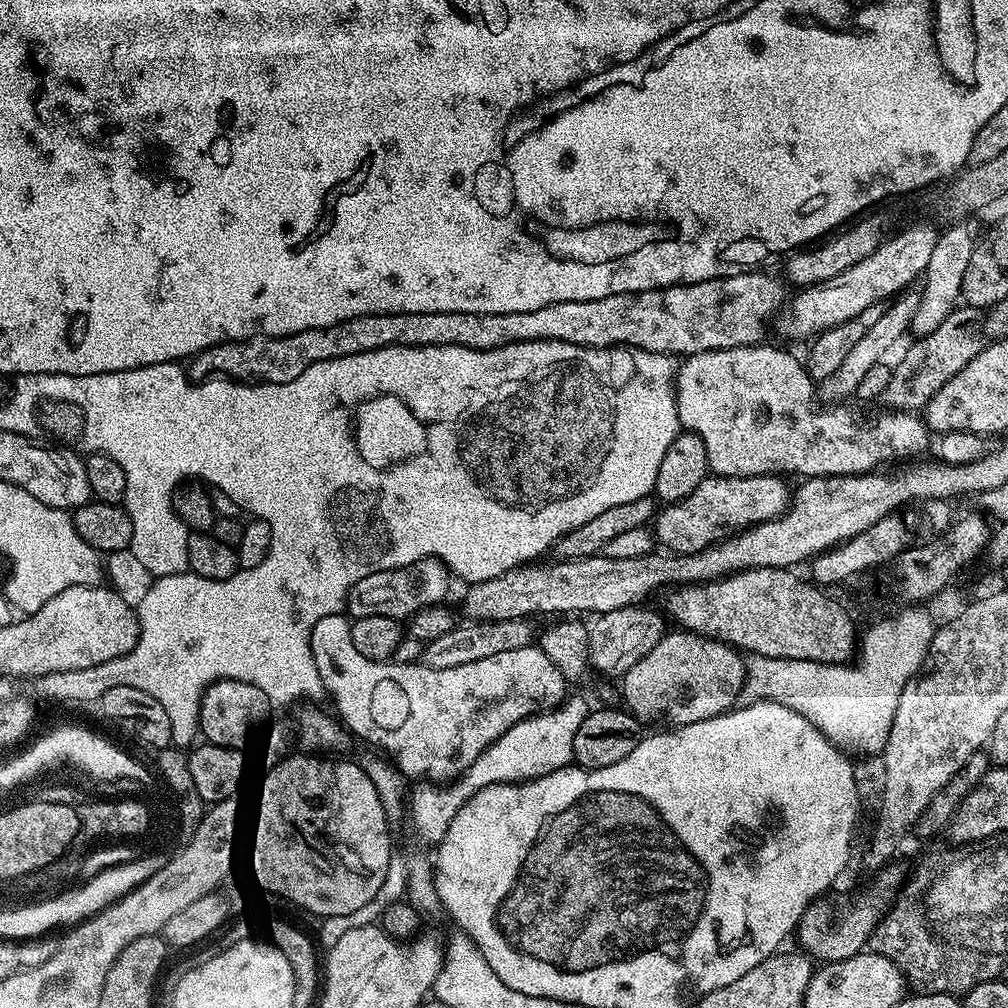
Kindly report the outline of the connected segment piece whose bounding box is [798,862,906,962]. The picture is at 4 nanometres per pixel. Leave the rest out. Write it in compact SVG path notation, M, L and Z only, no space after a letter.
M893 862L883 869L875 877L876 888L869 892L864 892L856 900L852 912L844 912L841 916L835 916L828 912L824 902L814 902L804 911L804 916L800 919L798 937L800 936L799 947L803 949L809 957L820 962L831 962L834 960L845 960L851 956L865 951L866 945L871 941L872 931L882 919L882 913L889 907L890 894L895 893L906 879L905 869L900 869L899 863Z

